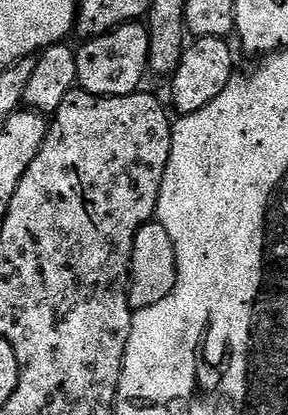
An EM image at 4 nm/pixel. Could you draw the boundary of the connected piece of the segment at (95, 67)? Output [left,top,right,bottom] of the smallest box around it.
[77,24,150,97]

